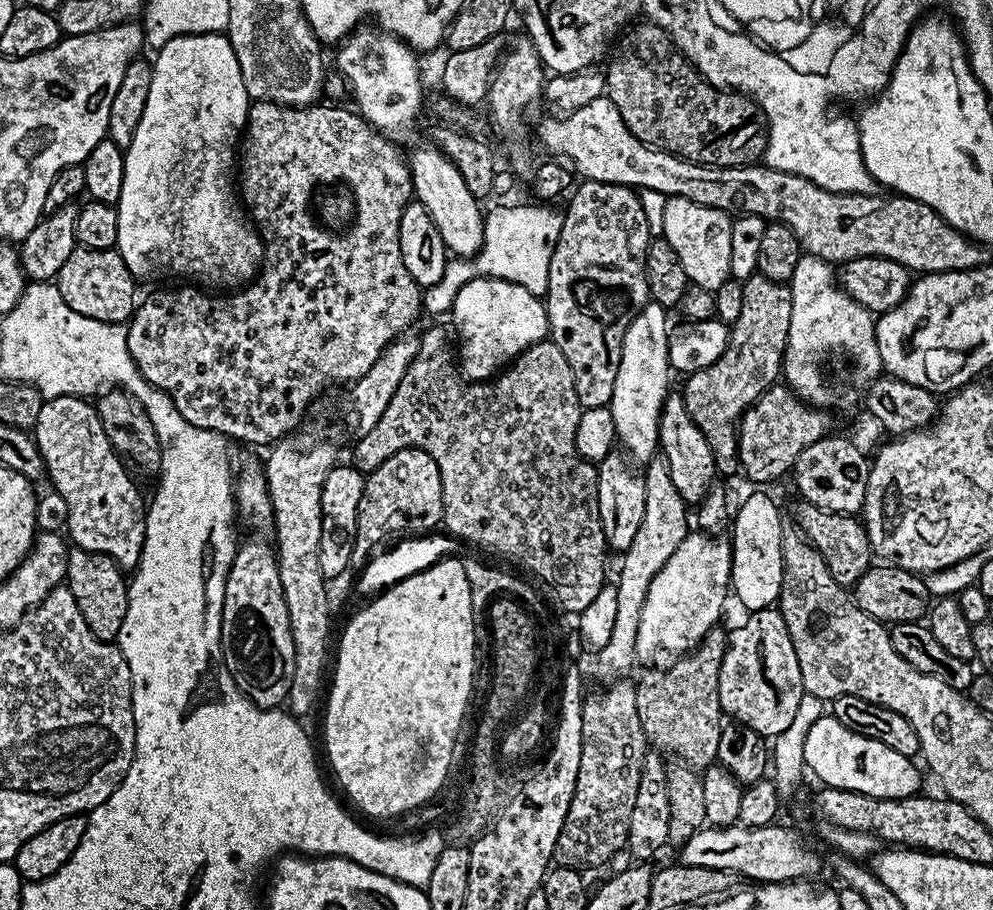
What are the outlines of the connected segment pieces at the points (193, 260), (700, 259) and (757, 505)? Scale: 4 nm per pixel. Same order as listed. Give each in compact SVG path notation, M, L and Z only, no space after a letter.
M224 34L179 36L166 42L166 46L158 49L155 56L150 78L150 98L146 98L146 110L142 110L142 122L138 122L138 130L134 130L134 138L124 154L124 177L118 205L118 238L115 249L126 262L130 274L140 282L152 280L163 272L173 272L176 276L200 276L201 285L213 284L216 290L239 289L256 279L264 258L264 242L260 238L259 231L254 227L249 213L238 203L237 193L236 196L232 193L232 159L235 156L237 159L237 144L245 131L250 107L248 91L242 82L242 70L238 66L234 46L230 46L228 37Z
M670 196L663 201L664 213L660 216L660 224L664 227L662 239L670 242L674 254L678 254L678 262L687 274L689 281L697 288L716 293L724 282L729 280L730 270L730 230L733 217L729 213L702 206L698 202L690 202L690 198Z
M752 490L756 492L752 492L748 497L745 498L744 501L741 502L740 505L735 505L734 515L730 520L730 543L732 545L732 579L730 581L731 591L734 593L734 596L737 596L740 599L740 604L744 608L748 608L747 611L749 613L757 612L758 610L762 610L763 608L771 608L773 605L777 603L780 599L780 592L784 588L784 567L782 566L782 542L784 541L784 533L786 531L786 525L784 525L784 520L780 517L780 508L775 504L774 501L771 500L770 497L767 496L767 491L764 490Z

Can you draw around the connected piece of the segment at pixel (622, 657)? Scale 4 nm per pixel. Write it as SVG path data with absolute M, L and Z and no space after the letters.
M663 455L653 456L643 469L642 475L646 486L646 514L642 518L642 526L638 526L638 534L634 534L634 542L622 553L621 560L624 561L620 564L620 581L616 580L614 584L617 590L618 611L615 612L610 642L606 643L594 658L596 672L600 677L606 678L605 680L627 675L628 667L634 664L638 618L642 618L642 602L646 602L646 590L650 588L650 582L654 582L654 574L658 574L658 570L666 566L670 554L674 554L674 550L678 550L681 542L690 535L689 509L682 494L678 494L674 482L670 480L670 470Z

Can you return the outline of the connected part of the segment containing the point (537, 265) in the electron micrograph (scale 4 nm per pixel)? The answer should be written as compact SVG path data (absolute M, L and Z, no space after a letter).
M512 204L509 208L496 208L484 217L484 241L479 252L471 258L452 258L449 259L446 270L442 270L442 278L434 286L423 289L422 308L425 313L429 312L432 316L440 316L449 311L462 286L466 282L477 278L487 278L489 280L508 280L512 284L522 286L530 290L530 294L544 298L548 294L548 275L550 274L550 258L554 254L554 246L560 237L562 230L563 215L550 208L552 206L540 206L535 208L532 204Z

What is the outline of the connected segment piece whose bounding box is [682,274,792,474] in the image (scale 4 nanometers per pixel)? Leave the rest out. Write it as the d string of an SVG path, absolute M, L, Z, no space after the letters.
M759 274L743 281L743 286L742 310L730 324L726 350L718 362L691 373L682 389L686 410L694 418L694 426L702 430L720 474L737 471L738 421L764 391L781 379L784 347L790 334L791 287Z

